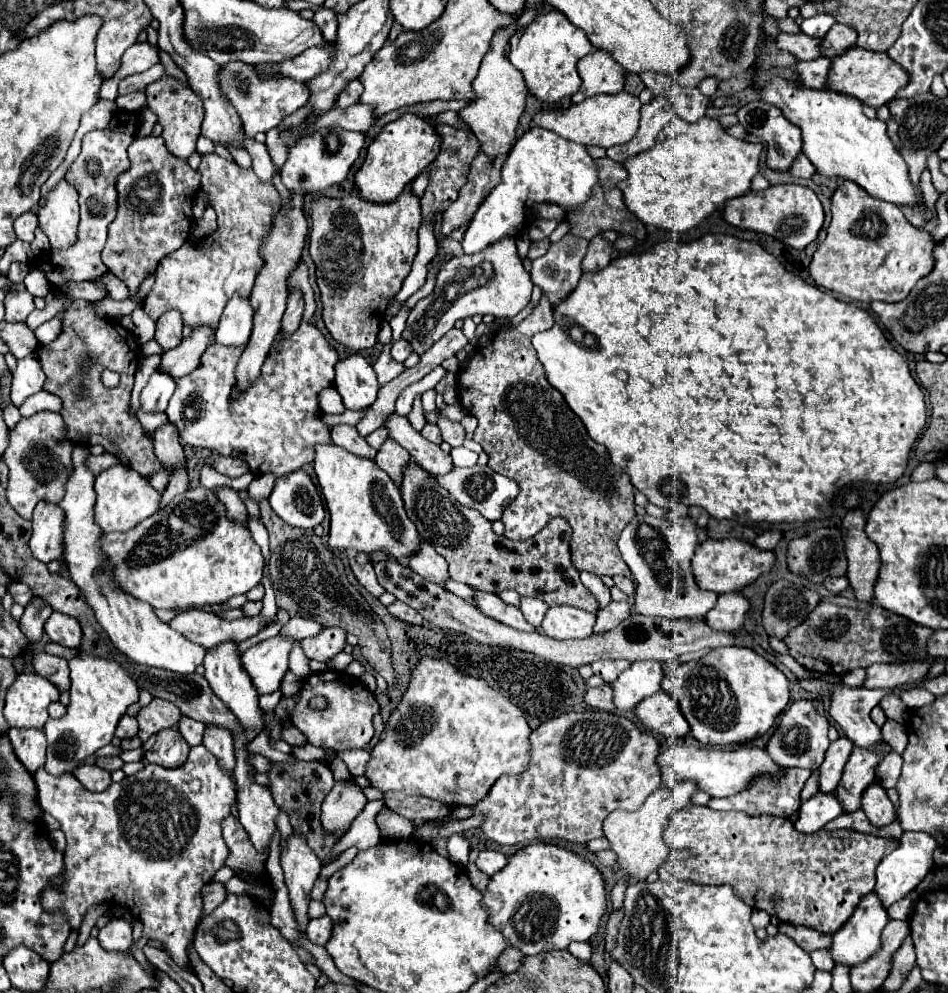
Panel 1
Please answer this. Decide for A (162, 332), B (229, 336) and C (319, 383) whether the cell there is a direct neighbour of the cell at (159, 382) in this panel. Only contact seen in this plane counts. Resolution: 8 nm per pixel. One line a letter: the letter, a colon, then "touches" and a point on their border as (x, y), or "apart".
A: apart
B: apart
C: touches (171, 395)

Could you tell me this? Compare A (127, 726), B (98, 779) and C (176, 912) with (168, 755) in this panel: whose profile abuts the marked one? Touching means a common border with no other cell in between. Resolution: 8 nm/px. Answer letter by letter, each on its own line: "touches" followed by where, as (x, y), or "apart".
A: apart
B: apart
C: touches (167, 767)

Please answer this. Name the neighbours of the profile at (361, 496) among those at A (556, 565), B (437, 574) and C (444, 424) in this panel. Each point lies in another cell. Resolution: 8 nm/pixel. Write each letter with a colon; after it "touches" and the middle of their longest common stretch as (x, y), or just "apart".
A: touches (408, 516)
B: touches (417, 551)
C: apart

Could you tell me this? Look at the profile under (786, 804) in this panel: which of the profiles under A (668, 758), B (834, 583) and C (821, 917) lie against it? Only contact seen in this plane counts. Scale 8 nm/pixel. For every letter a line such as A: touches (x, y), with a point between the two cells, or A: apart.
A: touches (747, 786)
B: apart
C: touches (737, 811)

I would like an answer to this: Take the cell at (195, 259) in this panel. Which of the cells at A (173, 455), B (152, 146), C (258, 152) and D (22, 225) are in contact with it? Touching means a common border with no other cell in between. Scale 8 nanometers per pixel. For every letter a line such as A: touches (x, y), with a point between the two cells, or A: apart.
A: apart
B: touches (168, 254)
C: touches (258, 177)
D: apart

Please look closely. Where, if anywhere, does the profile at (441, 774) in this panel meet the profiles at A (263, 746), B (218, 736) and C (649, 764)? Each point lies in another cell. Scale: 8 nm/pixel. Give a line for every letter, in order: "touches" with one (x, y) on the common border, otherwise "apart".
A: apart
B: apart
C: touches (509, 774)

